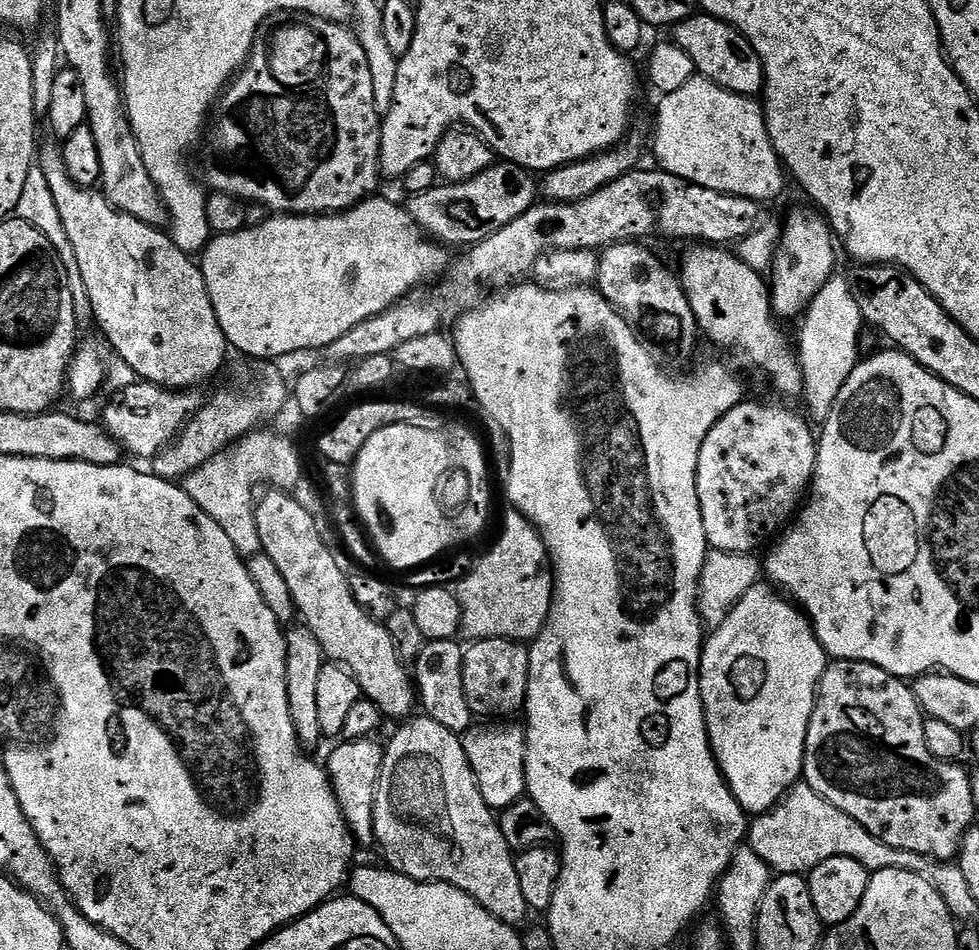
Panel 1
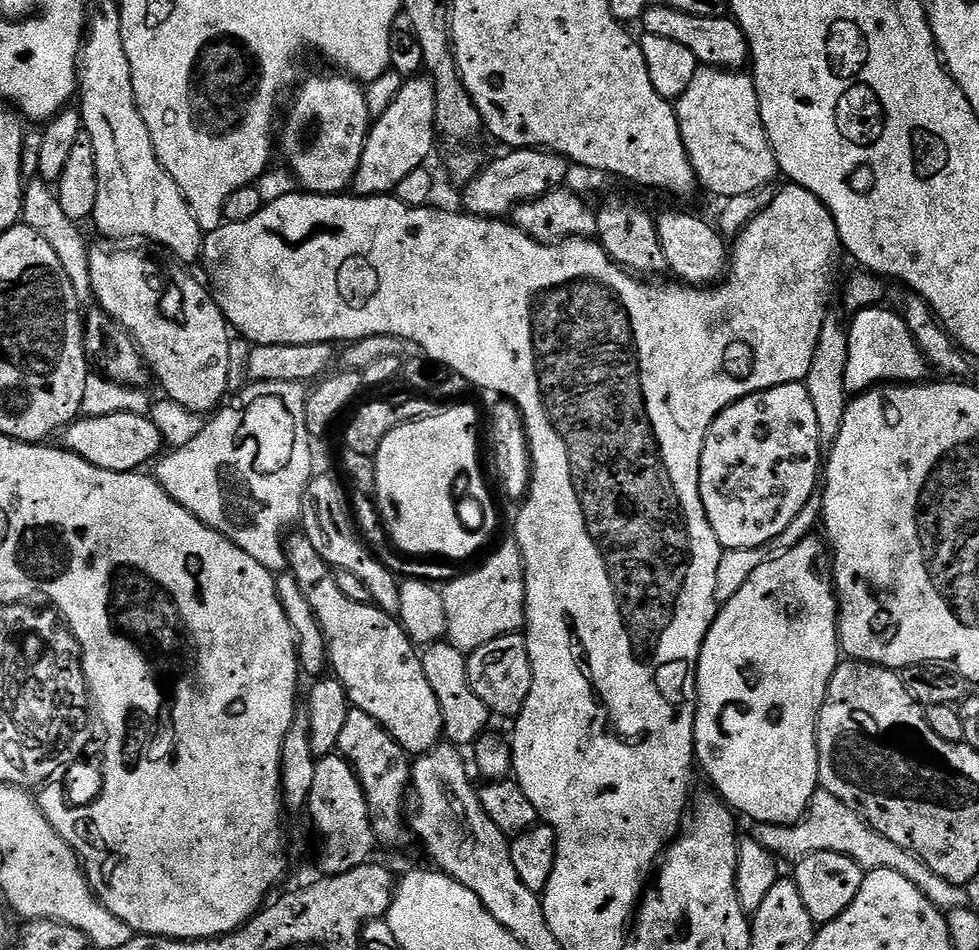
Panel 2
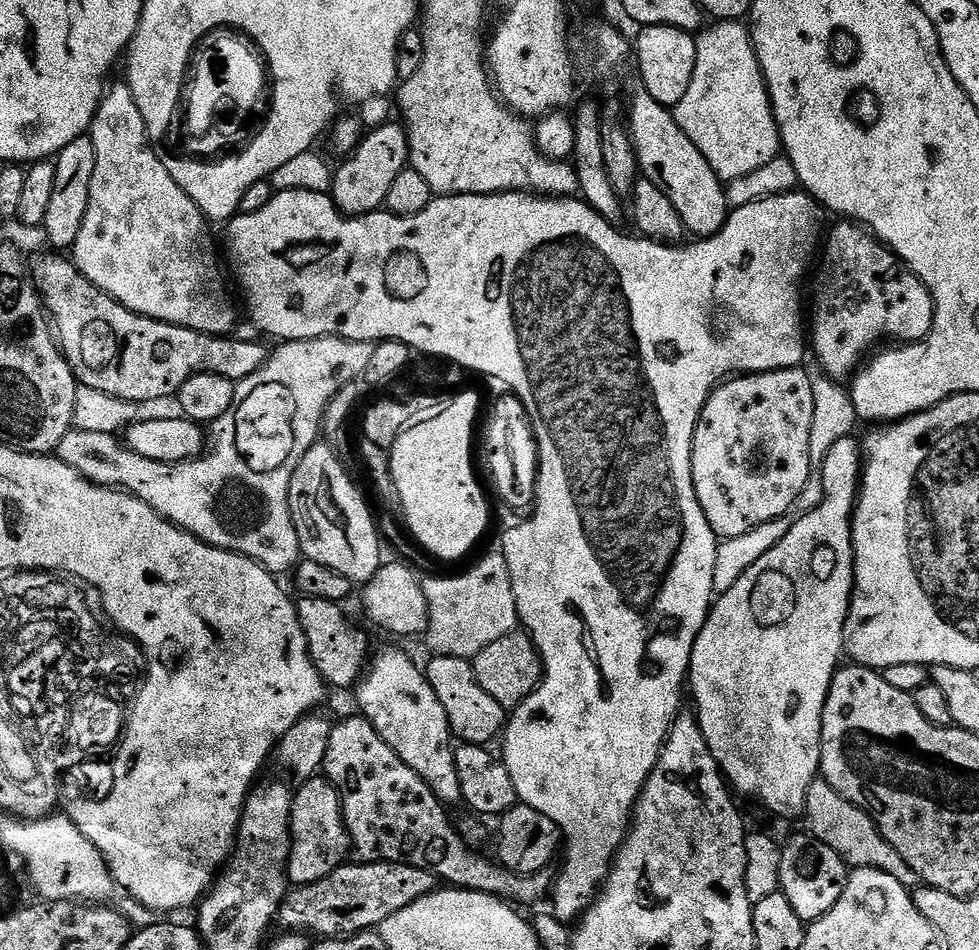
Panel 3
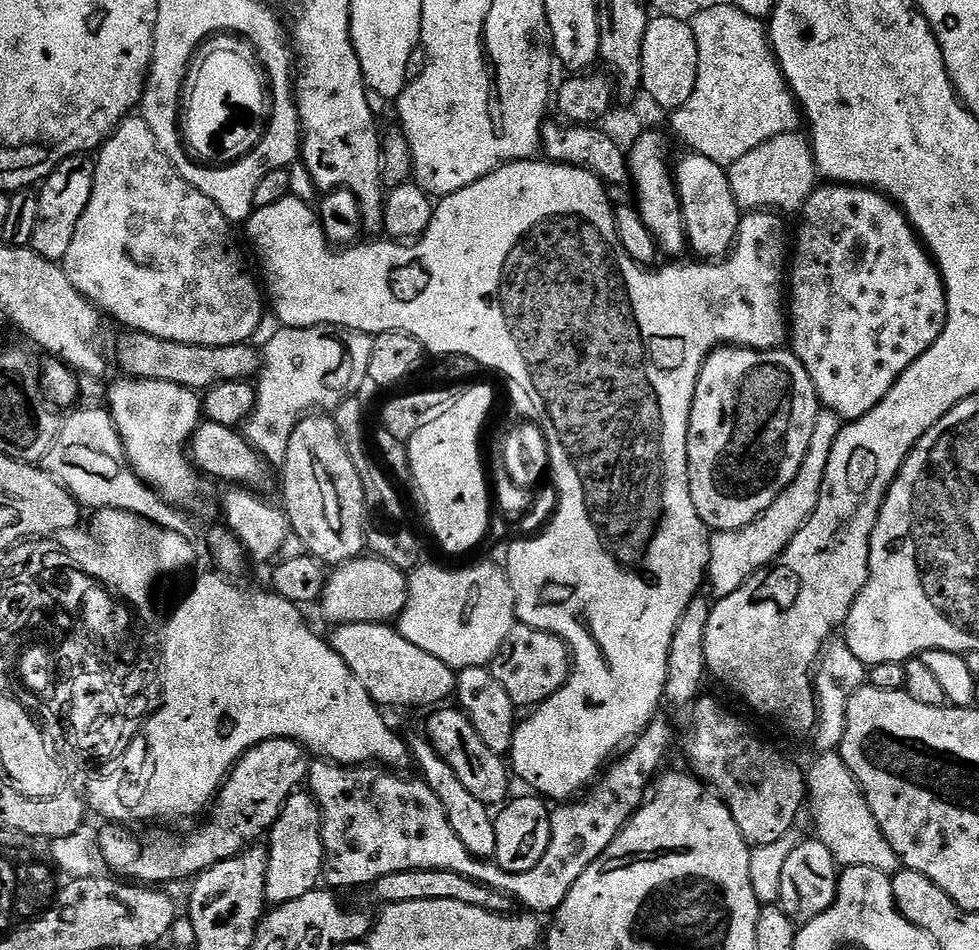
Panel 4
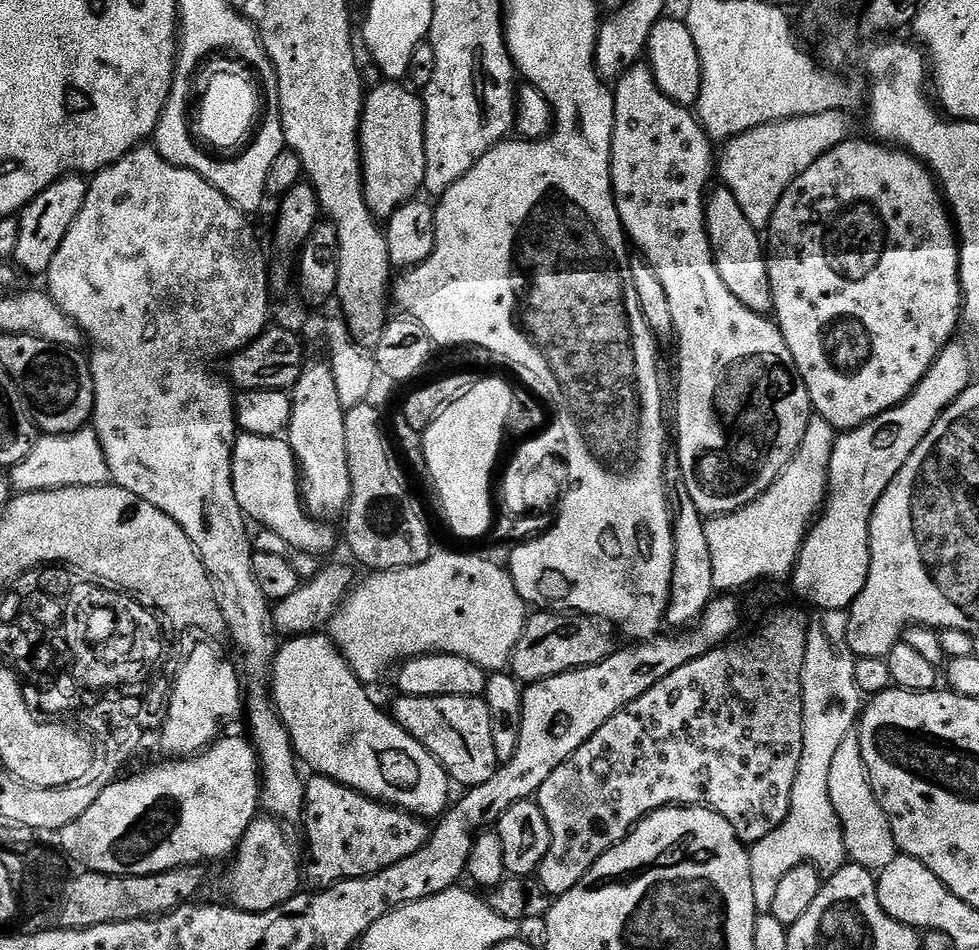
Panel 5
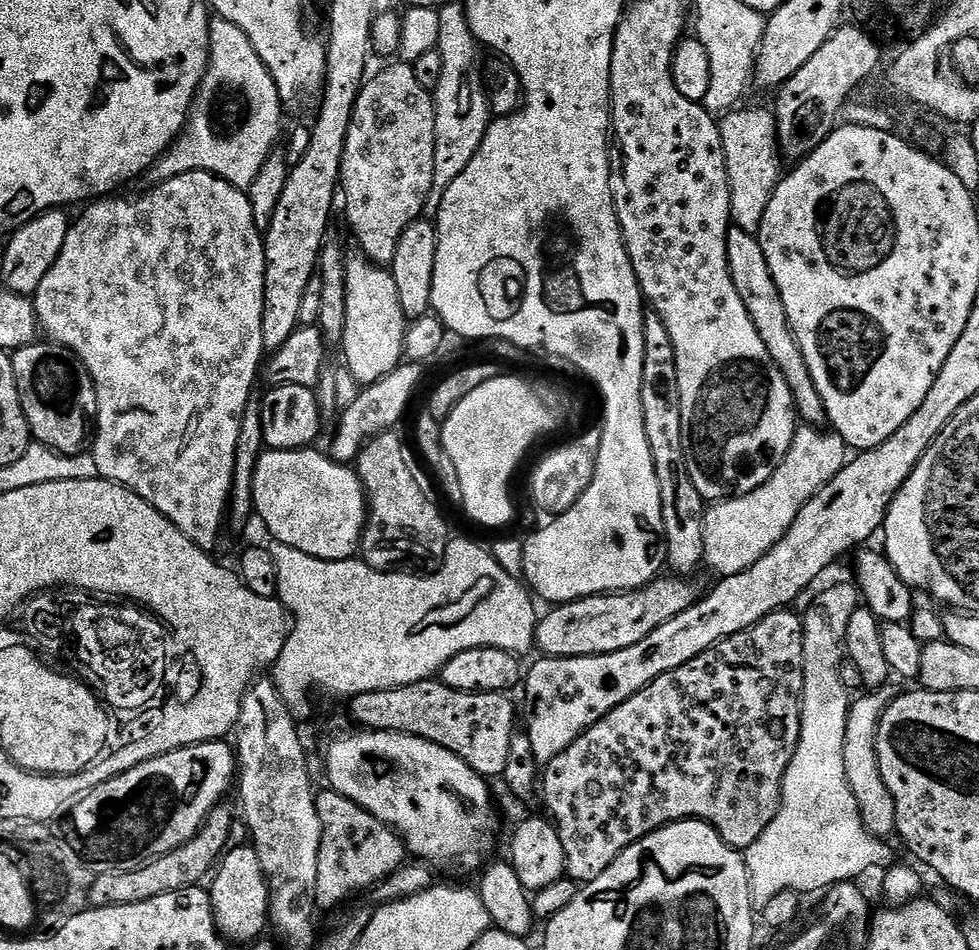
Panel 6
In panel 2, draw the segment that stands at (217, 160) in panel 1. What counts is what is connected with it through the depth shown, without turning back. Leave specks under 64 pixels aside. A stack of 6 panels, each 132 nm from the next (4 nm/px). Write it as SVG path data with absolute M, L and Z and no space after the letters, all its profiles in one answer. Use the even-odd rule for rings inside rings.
M332 75L336 76L312 76L295 89L296 97L284 116L284 129L278 132L279 151L284 151L285 162L300 179L299 187L305 193L322 196L351 189L370 127L363 87L350 76Z

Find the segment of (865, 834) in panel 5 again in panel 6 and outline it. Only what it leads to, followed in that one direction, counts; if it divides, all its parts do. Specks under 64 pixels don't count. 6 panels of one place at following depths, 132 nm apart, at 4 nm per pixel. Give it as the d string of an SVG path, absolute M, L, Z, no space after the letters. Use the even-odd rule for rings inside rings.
M889 682L880 688L865 691L848 705L846 718L846 742L844 743L844 761L846 762L846 778L850 782L850 790L860 807L862 822L866 830L873 836L891 837L896 830L896 815L894 814L894 798L890 790L886 790L886 782L882 782L882 774L878 766L876 753L876 735L884 711L894 703L899 696L904 695L905 685L900 682Z

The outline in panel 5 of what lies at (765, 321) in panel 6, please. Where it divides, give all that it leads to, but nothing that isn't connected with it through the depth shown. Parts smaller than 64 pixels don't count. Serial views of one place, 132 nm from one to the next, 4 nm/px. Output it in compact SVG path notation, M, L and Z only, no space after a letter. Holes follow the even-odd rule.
M716 187L707 197L706 207L708 237L716 253L718 274L722 274L722 282L726 282L730 294L734 294L742 306L759 316L768 316L772 312L772 291L765 241L757 228L750 226L746 214L742 214L742 206L738 206L734 194L726 187Z

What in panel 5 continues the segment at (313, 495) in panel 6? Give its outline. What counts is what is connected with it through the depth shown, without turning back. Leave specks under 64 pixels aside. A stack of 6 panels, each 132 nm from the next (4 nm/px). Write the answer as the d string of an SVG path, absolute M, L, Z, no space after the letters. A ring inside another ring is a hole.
M237 435L236 444L232 448L232 477L234 478L234 498L238 498L238 506L244 511L245 517L265 524L273 533L275 539L286 542L297 552L307 552L309 556L323 558L327 552L336 548L338 532L331 528L331 523L317 518L304 506L302 499L302 481L300 466L296 463L296 456L292 453L287 439L278 436L250 436Z

